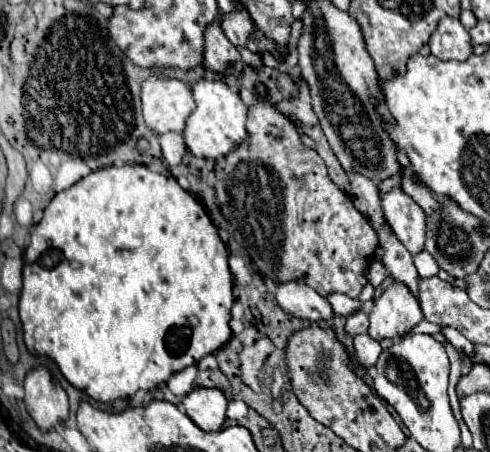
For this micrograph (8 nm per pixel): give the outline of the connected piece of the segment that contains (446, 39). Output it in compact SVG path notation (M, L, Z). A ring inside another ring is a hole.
M445 16L437 30L433 32L429 40L431 54L435 54L441 60L467 60L473 50L471 50L471 38L469 32L461 26L459 20Z

